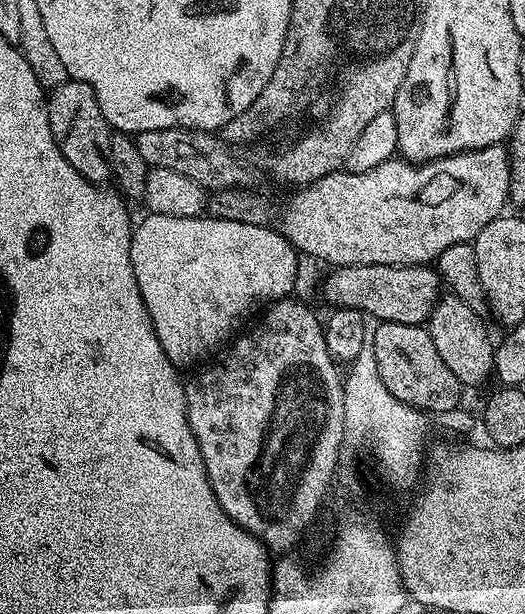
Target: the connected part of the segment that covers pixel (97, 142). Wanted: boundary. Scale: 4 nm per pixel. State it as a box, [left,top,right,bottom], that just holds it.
[48,79,111,183]

